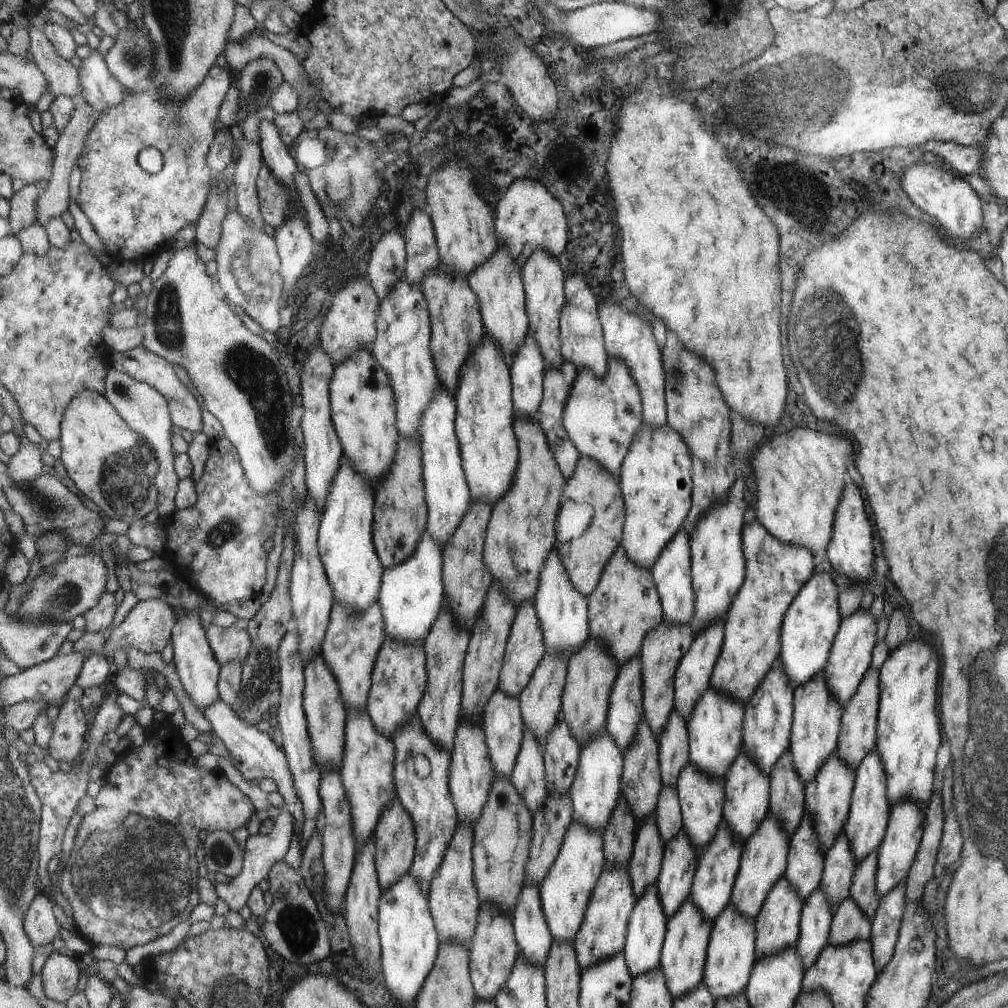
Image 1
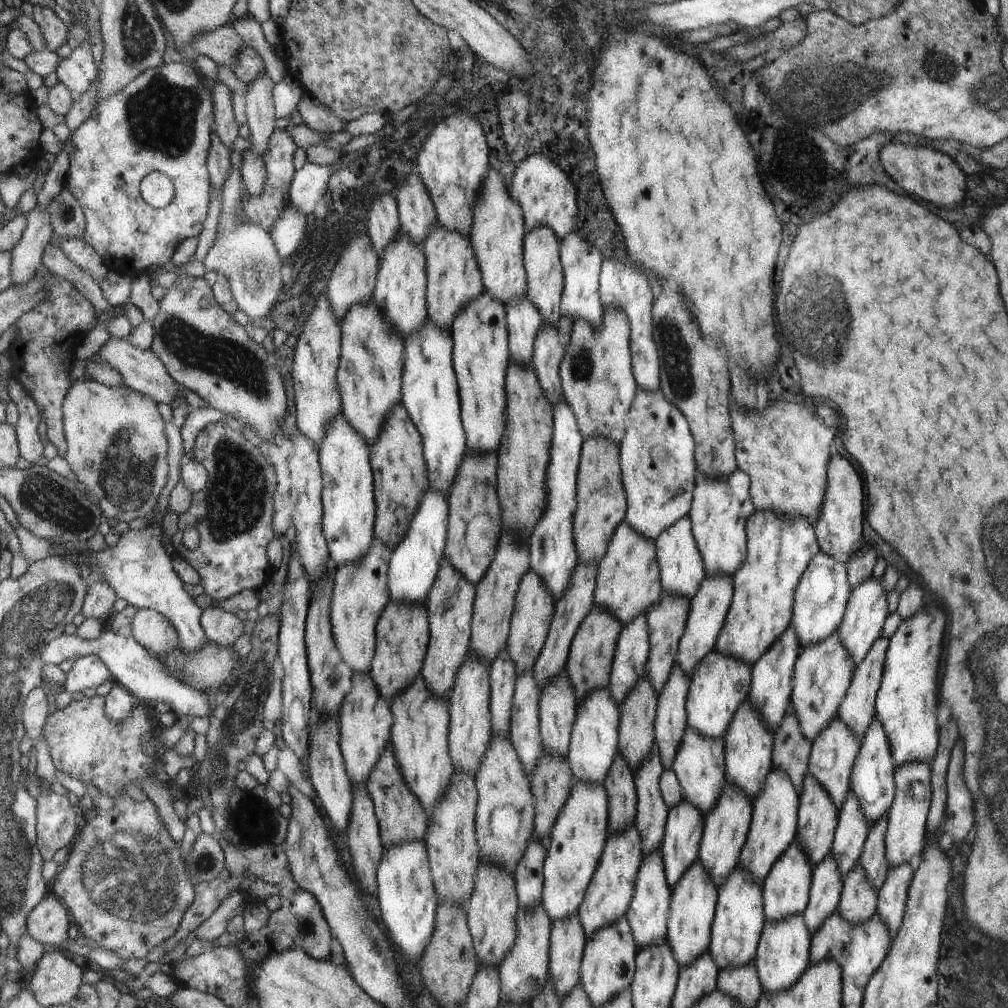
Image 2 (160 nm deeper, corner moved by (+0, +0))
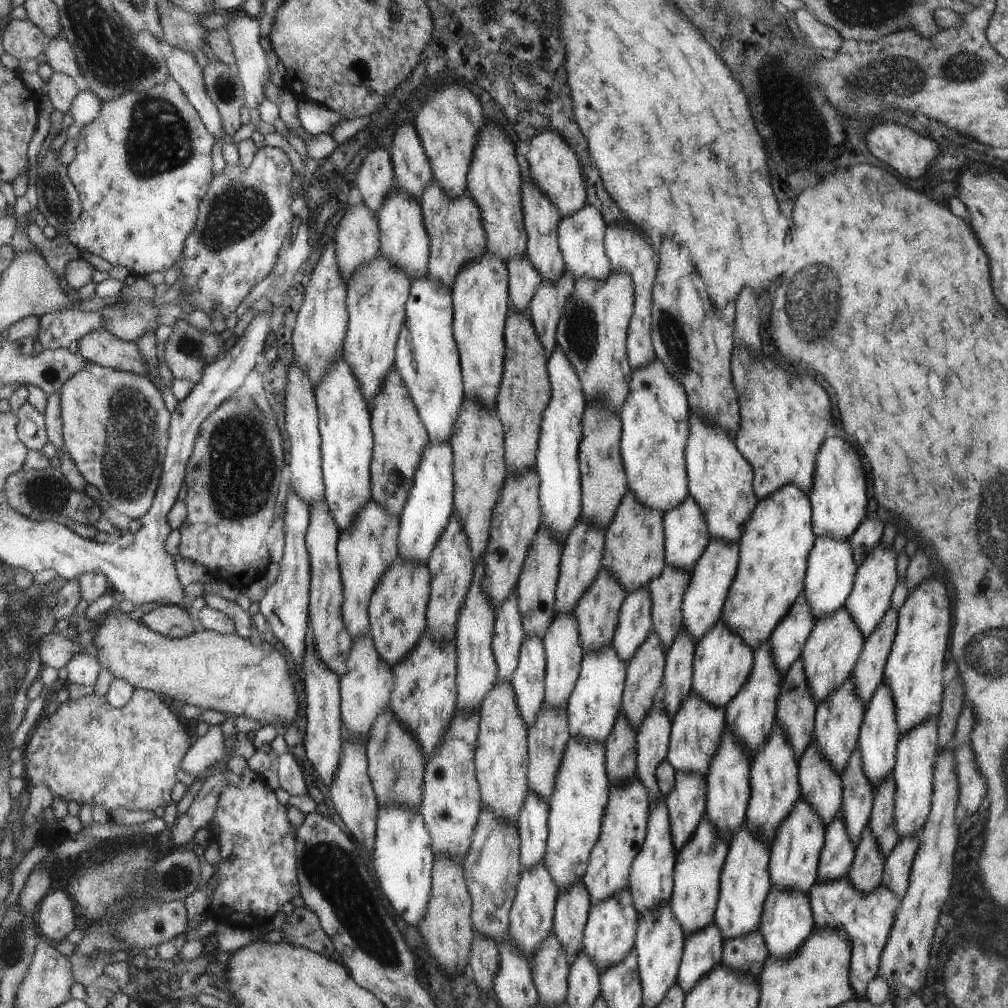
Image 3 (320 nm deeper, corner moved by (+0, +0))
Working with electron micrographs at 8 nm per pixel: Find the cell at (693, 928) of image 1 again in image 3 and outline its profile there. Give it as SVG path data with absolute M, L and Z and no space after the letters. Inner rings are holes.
M704 817L704 822L699 823L700 830L695 830L696 838L691 838L692 842L688 841L680 849L675 868L675 892L669 900L675 917L689 936L698 933L708 923L714 923L719 889L722 888L723 866L730 852L729 840L708 817Z

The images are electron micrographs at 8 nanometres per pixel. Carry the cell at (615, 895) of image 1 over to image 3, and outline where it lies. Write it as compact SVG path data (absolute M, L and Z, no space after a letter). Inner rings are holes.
M636 774L623 785L612 785L612 802L607 802L608 814L603 816L604 834L599 836L600 846L596 846L596 850L591 850L592 862L588 861L588 874L581 878L591 894L592 905L628 887L631 864L645 839L649 804L649 790Z

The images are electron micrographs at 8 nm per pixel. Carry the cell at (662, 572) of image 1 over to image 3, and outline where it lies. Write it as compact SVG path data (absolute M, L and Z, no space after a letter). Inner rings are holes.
M690 492L683 503L667 510L664 528L666 564L692 572L712 536L703 510Z

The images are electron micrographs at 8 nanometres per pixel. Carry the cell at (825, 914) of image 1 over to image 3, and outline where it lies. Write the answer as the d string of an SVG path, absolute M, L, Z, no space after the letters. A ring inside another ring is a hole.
M840 814L834 817L827 828L827 844L820 857L819 879L834 880L847 874L855 857L855 842L847 833Z

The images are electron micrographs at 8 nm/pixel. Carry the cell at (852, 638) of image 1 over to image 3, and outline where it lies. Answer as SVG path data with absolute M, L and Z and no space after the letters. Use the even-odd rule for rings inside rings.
M881 541L873 551L868 553L867 559L858 566L858 575L855 577L854 588L852 588L845 605L856 624L860 626L865 640L878 626L884 613L890 608L890 598L892 598L894 586L896 586L896 552L894 552L894 548L888 548Z

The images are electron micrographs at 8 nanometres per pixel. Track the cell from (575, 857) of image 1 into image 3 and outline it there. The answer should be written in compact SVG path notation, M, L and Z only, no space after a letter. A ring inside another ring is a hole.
M572 737L572 742L567 743L564 766L559 766L560 774L555 776L556 794L549 798L547 852L543 858L560 891L580 881L586 872L590 851L600 836L608 802L605 743L580 737Z

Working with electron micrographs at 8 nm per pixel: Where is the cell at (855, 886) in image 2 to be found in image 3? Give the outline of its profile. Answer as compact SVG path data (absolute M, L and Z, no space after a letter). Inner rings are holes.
M866 827L855 846L855 857L847 876L859 891L872 892L882 884L885 860L873 832Z

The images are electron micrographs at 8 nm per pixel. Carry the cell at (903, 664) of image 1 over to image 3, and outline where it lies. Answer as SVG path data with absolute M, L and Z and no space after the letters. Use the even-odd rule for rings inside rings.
M928 578L909 593L899 608L898 632L887 658L883 683L893 692L901 736L932 717L938 717L942 700L942 670L950 634L950 602L943 580Z

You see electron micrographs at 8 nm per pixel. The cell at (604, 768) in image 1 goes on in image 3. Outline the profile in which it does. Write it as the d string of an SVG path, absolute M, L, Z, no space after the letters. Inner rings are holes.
M611 642L610 645L587 653L588 658L583 658L584 670L579 670L580 682L575 684L576 694L571 694L572 702L567 702L566 706L570 731L573 737L605 743L622 708L623 690L626 688L627 680L627 662L619 657Z

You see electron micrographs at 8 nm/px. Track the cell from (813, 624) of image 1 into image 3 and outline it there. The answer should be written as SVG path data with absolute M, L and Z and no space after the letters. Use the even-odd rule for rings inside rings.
M835 535L815 537L815 543L808 555L805 587L802 594L811 604L817 622L820 617L831 615L842 605L846 605L857 575L858 566L850 546L850 539L837 539Z

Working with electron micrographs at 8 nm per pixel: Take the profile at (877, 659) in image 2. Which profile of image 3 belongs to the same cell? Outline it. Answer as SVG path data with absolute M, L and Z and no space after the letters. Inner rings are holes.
M894 607L887 611L888 618L884 618L884 622L879 622L880 630L867 636L866 644L859 654L858 664L851 674L855 691L865 706L871 701L875 690L883 684L887 658L894 648L895 634L898 632L899 611Z

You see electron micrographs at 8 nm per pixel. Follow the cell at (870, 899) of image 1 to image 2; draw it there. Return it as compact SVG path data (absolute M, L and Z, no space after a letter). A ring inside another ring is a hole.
M886 812L870 823L869 833L858 860L858 864L864 867L868 880L876 892L884 884L887 872L890 870L885 855L887 818Z

